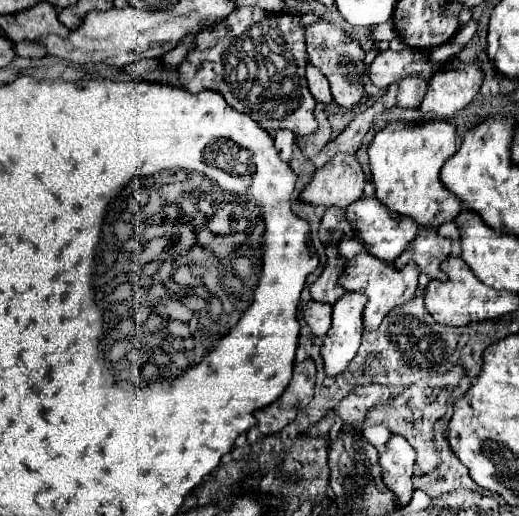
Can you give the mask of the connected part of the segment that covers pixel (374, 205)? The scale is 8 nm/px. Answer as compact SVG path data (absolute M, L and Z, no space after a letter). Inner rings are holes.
M360 197L356 203L352 203L350 207L346 207L346 219L354 223L354 229L358 233L358 237L366 243L368 253L372 253L378 259L384 261L394 261L418 235L420 225L414 223L414 219L406 219L406 215L394 215L394 211L386 211L386 207L382 207L382 203L378 203L378 199L372 197Z

